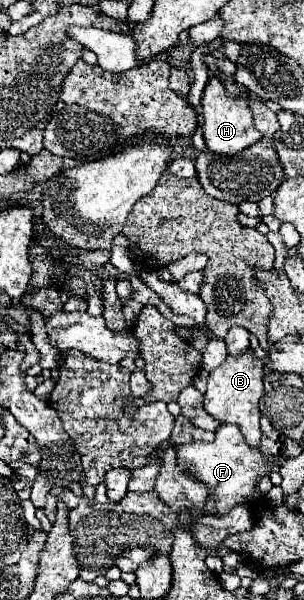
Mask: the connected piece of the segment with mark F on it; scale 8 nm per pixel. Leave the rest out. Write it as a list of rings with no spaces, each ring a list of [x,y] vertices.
[[[221,425],[215,431],[215,441],[191,441],[185,445],[177,445],[177,465],[185,473],[193,475],[201,485],[207,487],[209,499],[215,501],[217,515],[227,515],[237,503],[243,503],[247,495],[253,491],[257,479],[267,473],[267,463],[275,463],[275,457],[265,457],[261,451],[251,451],[245,443],[239,427]]]

